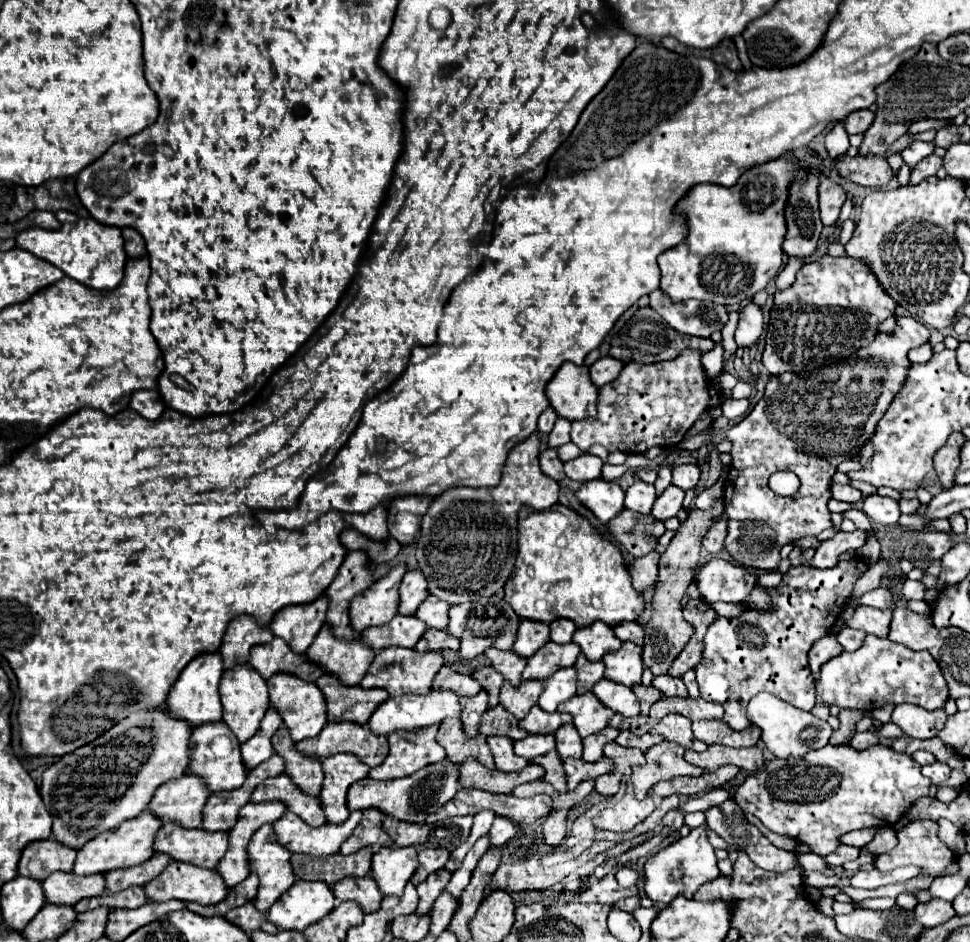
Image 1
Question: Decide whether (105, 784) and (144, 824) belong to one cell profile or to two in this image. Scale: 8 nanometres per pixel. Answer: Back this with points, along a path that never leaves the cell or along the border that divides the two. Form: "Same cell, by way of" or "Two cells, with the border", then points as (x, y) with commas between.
Two cells, with the border (77, 851), (85, 847), (86, 842), (93, 840), (102, 832), (113, 830), (122, 822), (134, 819), (146, 811)

